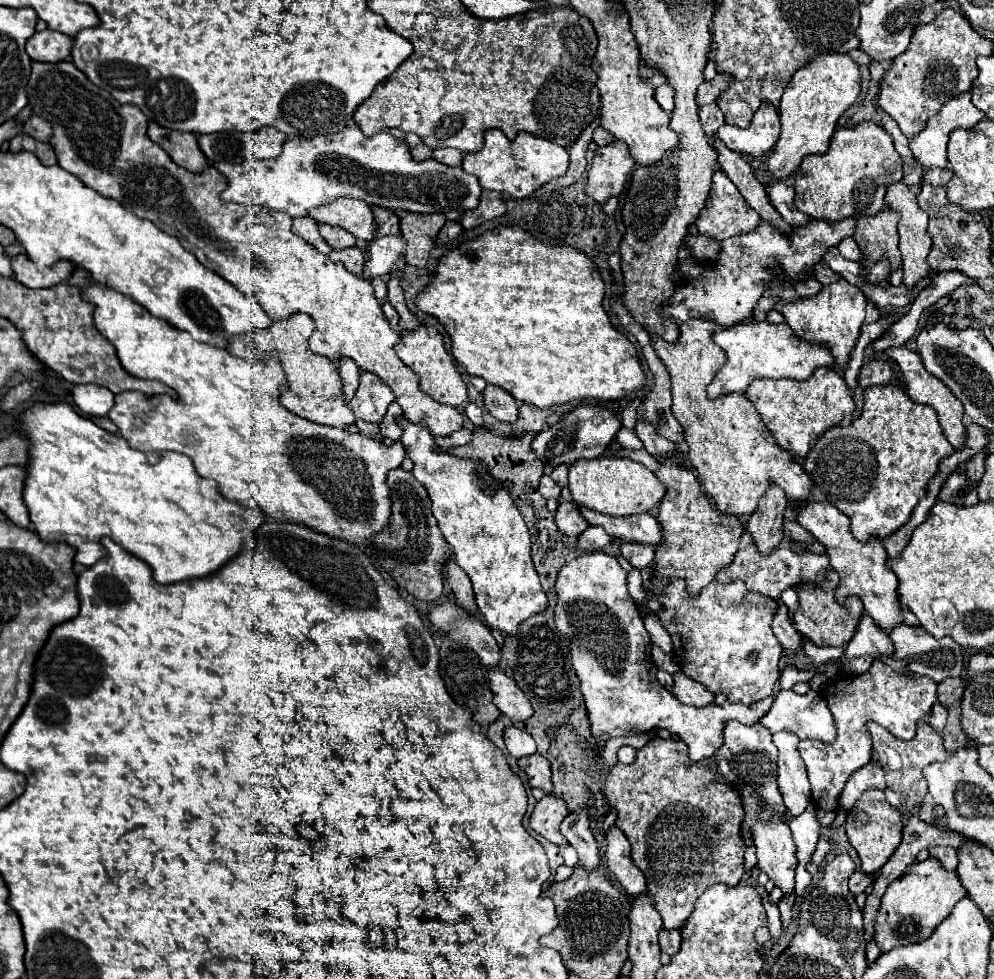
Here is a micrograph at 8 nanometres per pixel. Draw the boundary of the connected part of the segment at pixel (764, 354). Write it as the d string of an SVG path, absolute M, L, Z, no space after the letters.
M748 321L744 325L732 325L732 329L716 329L714 333L714 343L720 345L726 351L726 363L724 367L716 373L716 377L712 379L712 383L708 385L708 397L718 397L722 393L732 393L732 391L740 391L744 393L748 389L748 385L752 383L752 379L808 379L816 367L832 367L834 365L834 355L830 353L830 347L816 347L816 343L804 341L800 337L796 337L796 333L790 329L788 323L768 323L768 321Z

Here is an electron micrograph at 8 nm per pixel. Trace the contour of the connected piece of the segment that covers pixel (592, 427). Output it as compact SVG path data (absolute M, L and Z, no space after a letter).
M576 407L556 427L540 431L532 439L532 451L536 453L536 457L540 457L544 465L550 463L550 467L556 467L562 463L572 465L578 459L596 459L606 451L608 443L614 439L618 429L620 429L620 419L614 417L614 413L610 413L608 409Z

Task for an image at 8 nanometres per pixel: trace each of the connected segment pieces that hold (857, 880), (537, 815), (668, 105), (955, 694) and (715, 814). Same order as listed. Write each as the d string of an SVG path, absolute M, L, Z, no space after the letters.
M854 871L852 877L850 877L850 881L848 881L848 887L850 887L850 891L852 891L854 895L864 893L868 885L872 885L872 879L870 879L868 875L864 875L862 871Z
M544 795L544 799L540 799L530 815L530 827L542 835L546 841L556 843L556 845L566 845L568 841L562 837L560 833L560 823L562 819L568 815L568 805L566 801L562 801L556 795Z
M664 83L664 85L656 87L654 97L656 97L658 105L660 105L664 111L668 111L668 113L670 113L670 111L674 109L674 89L672 89L668 83Z
M956 677L956 679L948 679L948 681L938 683L936 695L944 707L950 707L962 699L962 691L964 691L964 683L960 677Z
M656 737L638 749L632 765L614 765L606 781L606 797L618 813L616 827L620 827L632 843L632 859L646 875L646 887L654 897L654 907L662 917L664 929L680 929L692 915L696 899L704 893L704 889L714 883L738 885L744 873L746 847L740 837L744 809L740 805L740 797L726 785L726 781L714 777L714 769L708 767L712 767L710 761L694 763L682 741Z

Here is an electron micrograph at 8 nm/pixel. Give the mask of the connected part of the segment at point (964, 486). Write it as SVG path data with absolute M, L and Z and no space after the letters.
M950 473L950 477L944 481L940 489L938 499L954 505L976 505L978 503L976 485L972 487L964 473Z

